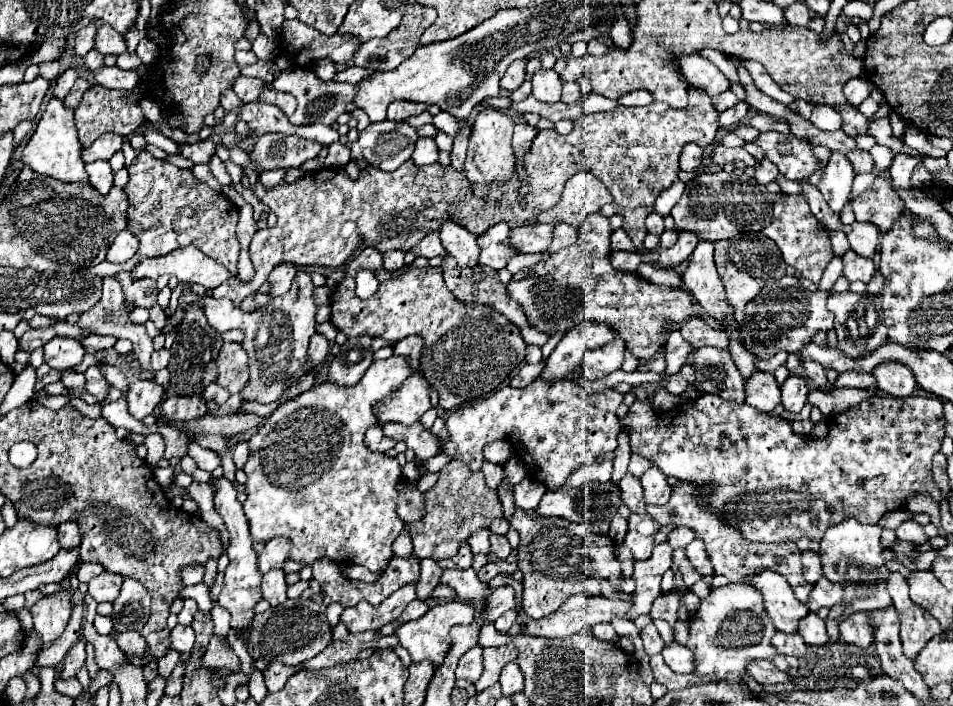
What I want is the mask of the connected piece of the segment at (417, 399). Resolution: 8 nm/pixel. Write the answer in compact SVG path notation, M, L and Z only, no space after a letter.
M414 372L406 382L386 398L386 402L380 402L374 408L374 414L378 414L378 422L400 422L400 424L412 424L422 418L426 410L430 410L430 396L428 396L428 382Z

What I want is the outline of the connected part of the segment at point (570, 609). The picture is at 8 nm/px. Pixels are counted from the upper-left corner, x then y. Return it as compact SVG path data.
M578 594L578 596L572 596L558 612L546 616L546 618L540 618L540 620L532 620L530 616L526 616L524 612L518 614L518 620L514 622L514 626L510 628L510 634L516 636L516 634L532 634L532 636L548 636L548 638L566 638L566 636L572 636L574 632L580 632L584 628L592 628L600 622L604 624L610 624L614 618L624 618L626 612L630 608L630 602L628 600L620 600L618 596L614 596L612 600L610 598L588 598L584 594Z

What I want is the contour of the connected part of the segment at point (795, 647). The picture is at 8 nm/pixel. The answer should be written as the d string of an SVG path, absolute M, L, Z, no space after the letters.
M776 632L776 636L772 638L772 646L778 650L778 654L796 656L796 658L804 658L804 654L808 650L808 644L804 642L804 638L800 634Z

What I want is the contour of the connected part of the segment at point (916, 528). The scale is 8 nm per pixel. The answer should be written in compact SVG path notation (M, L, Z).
M906 520L904 524L900 524L896 530L896 536L898 536L898 540L906 540L906 542L914 542L914 544L928 542L928 536L924 534L922 526L916 520Z

